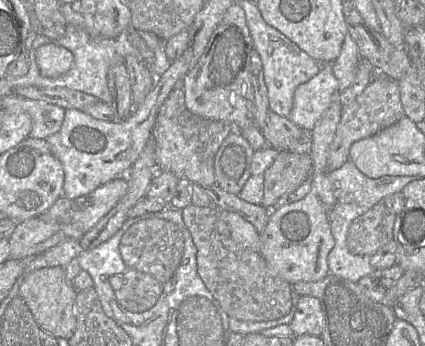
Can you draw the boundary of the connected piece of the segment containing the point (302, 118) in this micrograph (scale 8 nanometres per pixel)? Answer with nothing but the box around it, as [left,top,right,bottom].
[287,64,339,132]

